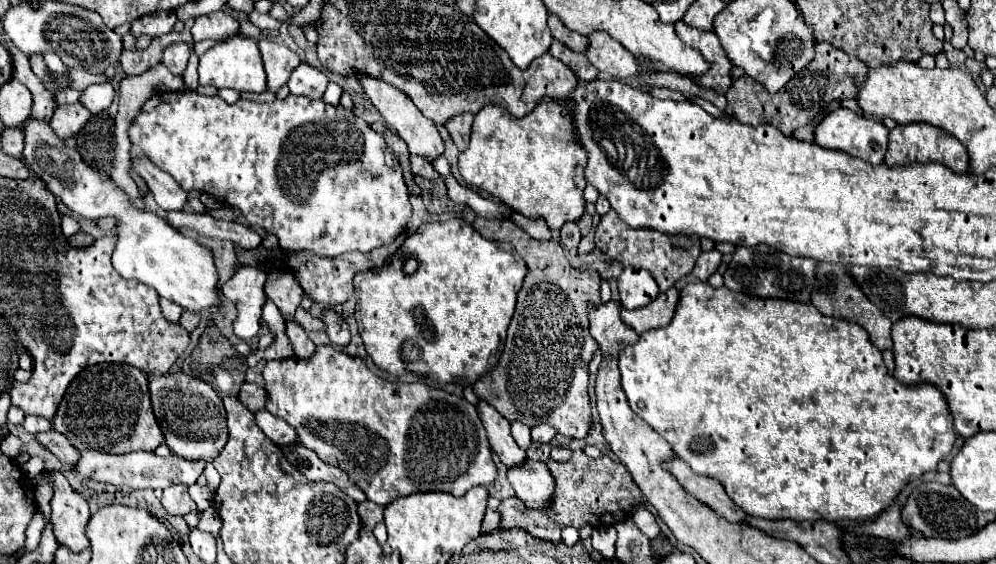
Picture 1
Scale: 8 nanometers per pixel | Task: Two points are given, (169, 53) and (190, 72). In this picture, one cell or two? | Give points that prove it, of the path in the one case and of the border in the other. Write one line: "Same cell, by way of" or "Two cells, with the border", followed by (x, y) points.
Two cells, with the border (182, 76), (185, 69), (187, 68), (192, 49)

